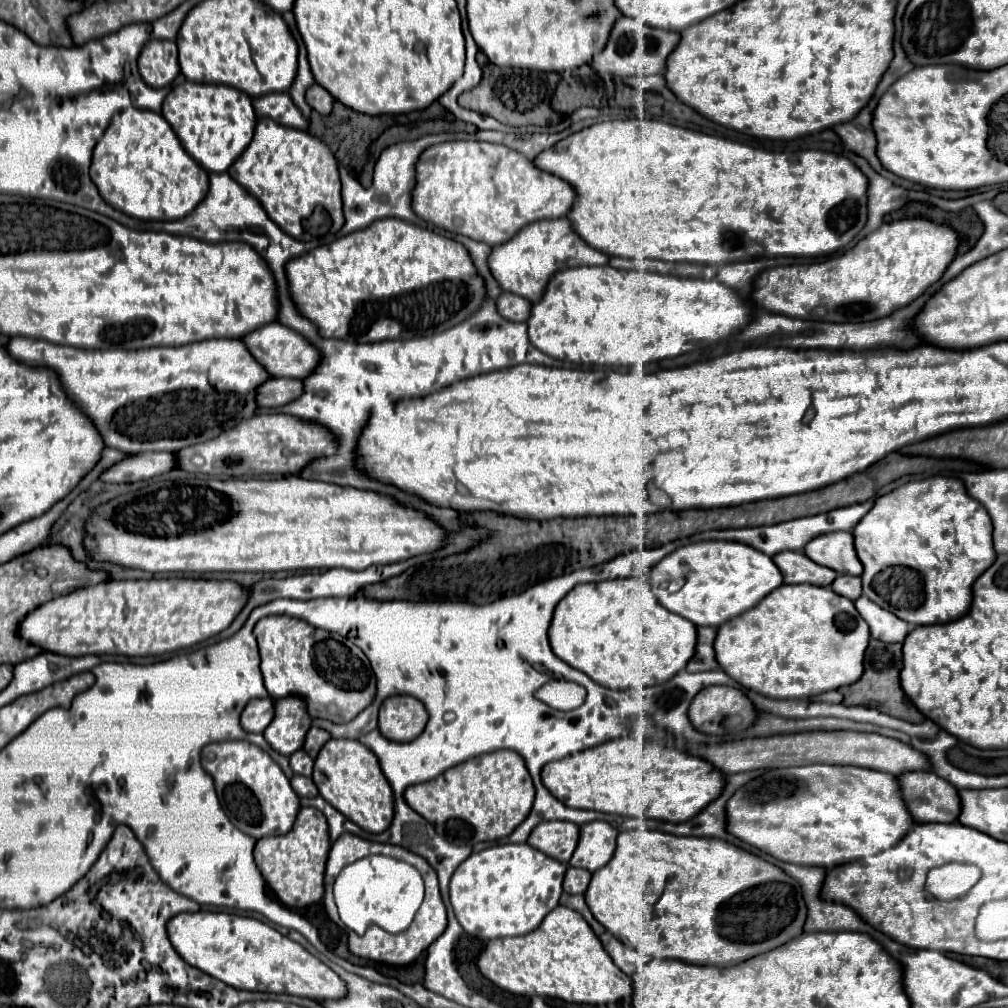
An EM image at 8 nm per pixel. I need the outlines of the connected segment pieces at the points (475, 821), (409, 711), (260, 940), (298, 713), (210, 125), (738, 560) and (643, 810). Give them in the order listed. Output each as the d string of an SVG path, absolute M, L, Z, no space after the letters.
M502 749L496 753L474 757L456 767L450 767L448 771L444 771L430 783L426 781L426 783L408 787L404 793L404 799L414 811L418 811L424 819L428 819L436 827L438 835L442 837L446 835L446 841L454 845L474 845L476 841L494 841L494 839L510 835L528 817L534 805L534 793L536 791L534 791L524 759L516 751Z
M410 695L388 697L380 707L378 729L386 739L412 741L428 723L428 711L424 705Z
M208 911L180 913L170 919L168 937L176 953L188 965L194 965L234 989L288 993L320 1001L346 997L346 983L330 967L310 955L302 945L258 919Z
M284 697L274 701L276 715L274 721L266 727L264 737L270 747L282 755L292 755L302 749L302 739L312 725L312 717L306 711L306 703L298 697Z
M192 81L176 85L164 99L162 115L172 125L190 157L202 169L212 173L226 171L230 163L242 155L246 145L250 145L256 127L252 99L228 85L206 85Z
M700 541L684 545L654 565L648 579L660 605L698 627L720 627L728 619L758 605L760 599L782 585L782 573L772 557L734 541Z
M628 735L548 763L542 769L542 781L558 801L574 809L684 823L722 795L724 777L710 763L686 755L682 749Z

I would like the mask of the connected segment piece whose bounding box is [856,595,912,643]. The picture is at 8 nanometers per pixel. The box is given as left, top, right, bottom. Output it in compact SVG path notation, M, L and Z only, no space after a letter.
M866 595L858 597L856 609L862 615L862 619L870 627L870 635L884 643L904 643L906 635L912 631L910 625L906 625L902 619L894 617L890 611L884 611L874 601L866 599Z

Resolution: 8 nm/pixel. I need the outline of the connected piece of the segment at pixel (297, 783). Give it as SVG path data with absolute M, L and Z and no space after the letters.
M294 775L290 783L292 783L294 791L296 791L300 797L316 797L316 795L318 795L318 787L314 785L312 779L306 779L306 777L300 777L300 775Z

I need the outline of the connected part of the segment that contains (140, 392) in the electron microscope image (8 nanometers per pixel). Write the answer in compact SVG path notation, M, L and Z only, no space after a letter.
M14 337L8 351L22 363L46 365L60 375L62 387L68 397L94 421L108 447L134 449L124 453L144 453L150 447L178 447L178 449L152 449L152 451L180 451L182 447L206 443L222 431L256 415L256 387L270 379L270 373L248 353L240 339L208 339L202 343L188 343L182 347L150 347L138 351L122 349L78 349L56 345L42 339Z

